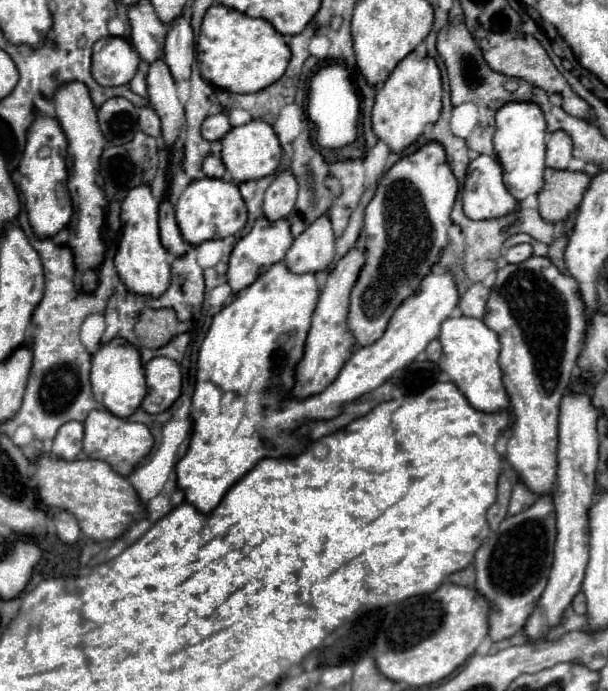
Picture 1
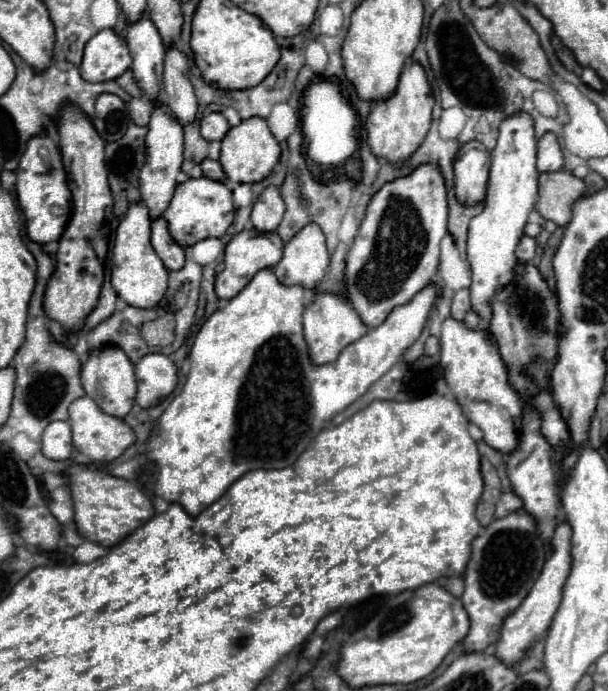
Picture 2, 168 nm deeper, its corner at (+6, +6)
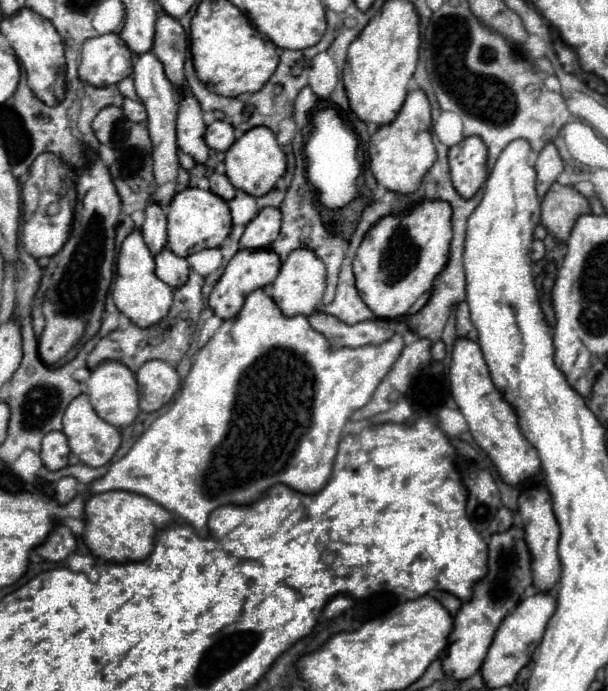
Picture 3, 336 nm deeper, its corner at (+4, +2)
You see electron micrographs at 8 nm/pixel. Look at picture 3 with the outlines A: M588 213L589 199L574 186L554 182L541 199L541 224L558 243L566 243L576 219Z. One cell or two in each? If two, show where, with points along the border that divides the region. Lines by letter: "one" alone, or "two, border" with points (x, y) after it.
A: one

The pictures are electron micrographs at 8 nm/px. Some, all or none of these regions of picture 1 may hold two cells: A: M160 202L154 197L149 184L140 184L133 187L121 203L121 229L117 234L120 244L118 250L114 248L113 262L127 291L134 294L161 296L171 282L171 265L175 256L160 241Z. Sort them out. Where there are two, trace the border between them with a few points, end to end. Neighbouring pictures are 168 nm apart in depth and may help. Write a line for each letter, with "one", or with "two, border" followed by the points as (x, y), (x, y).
A: one

